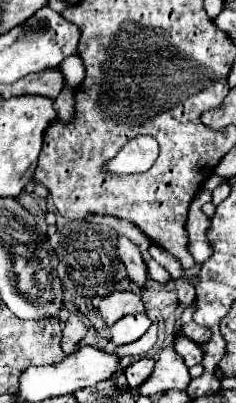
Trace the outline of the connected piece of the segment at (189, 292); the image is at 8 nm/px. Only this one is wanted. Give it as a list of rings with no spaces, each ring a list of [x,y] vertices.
[[[173,279],[173,285],[177,289],[177,295],[179,295],[179,303],[183,307],[187,307],[193,299],[195,299],[195,287],[191,285],[191,281],[187,279]]]

